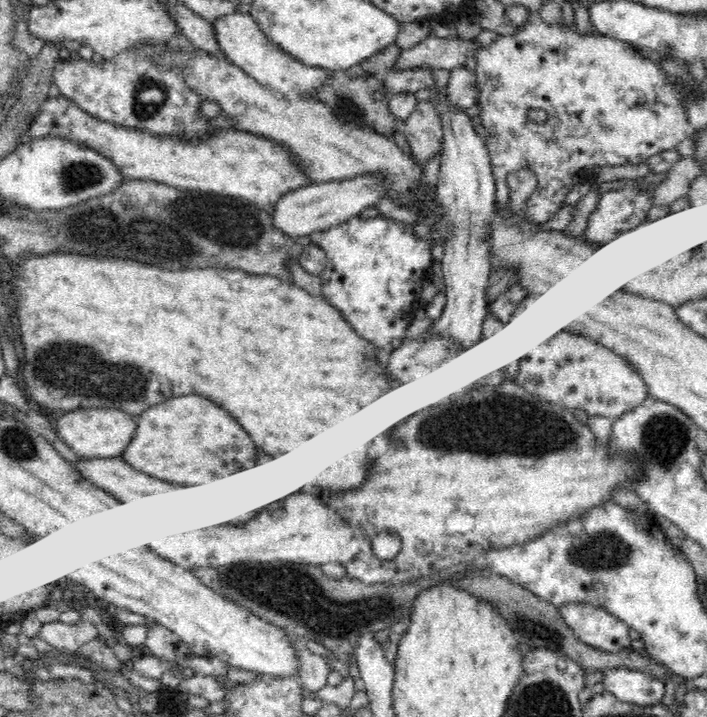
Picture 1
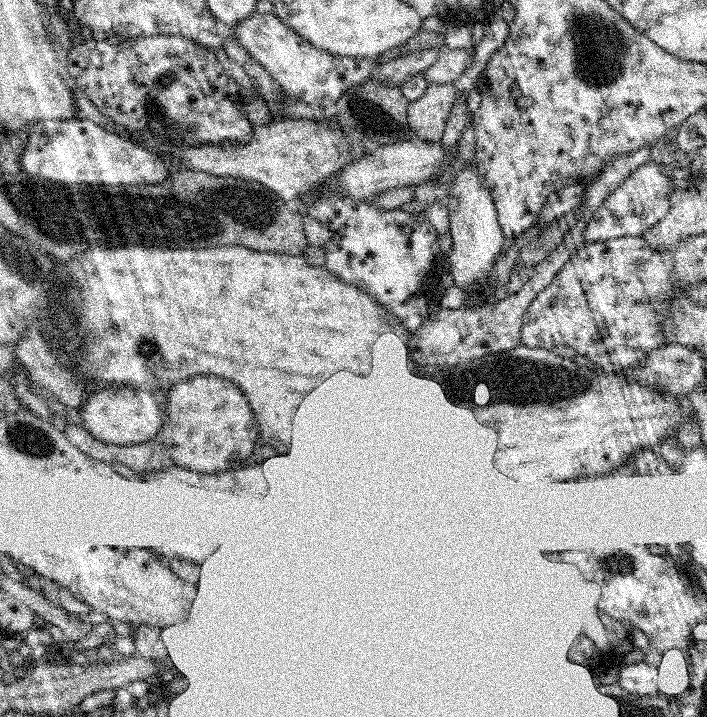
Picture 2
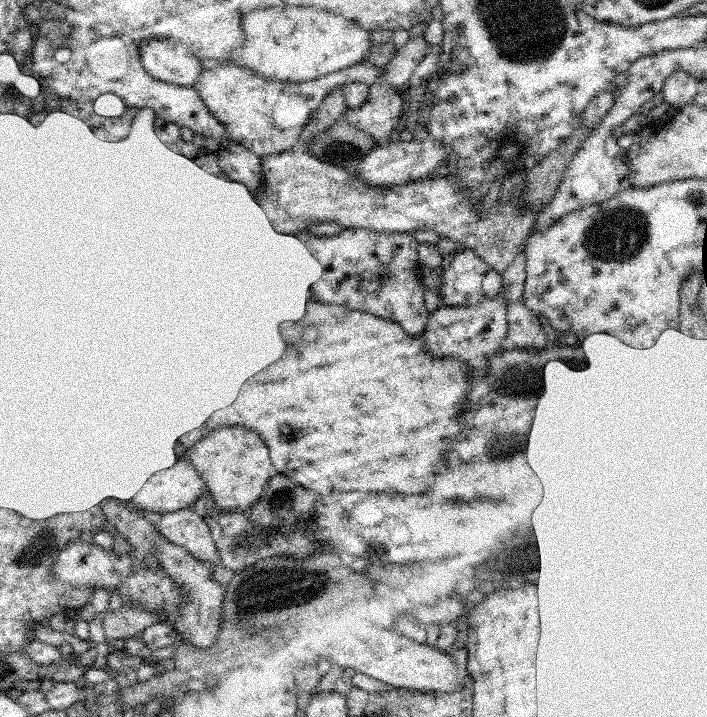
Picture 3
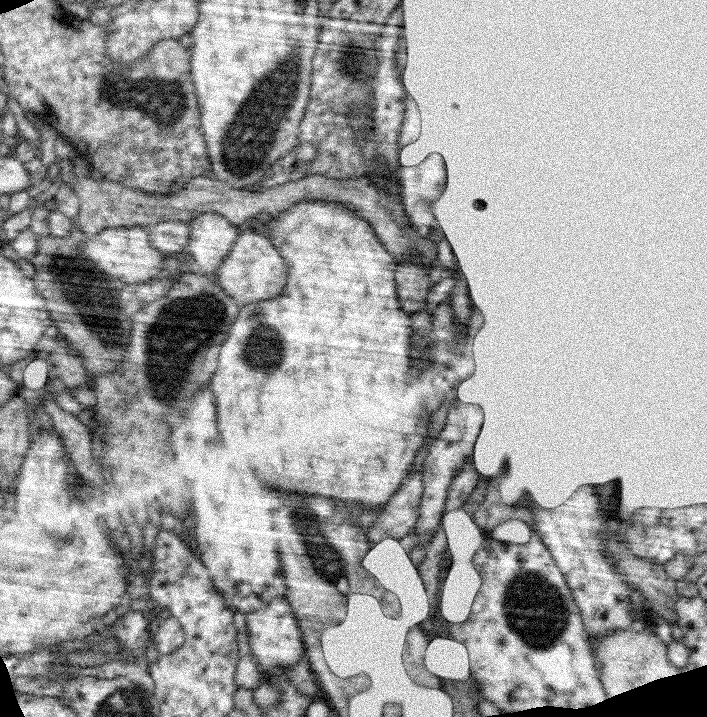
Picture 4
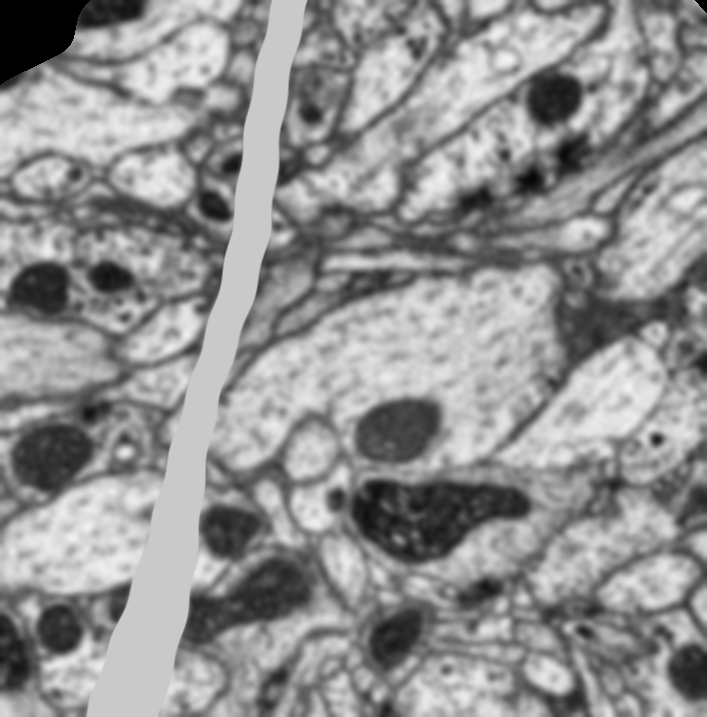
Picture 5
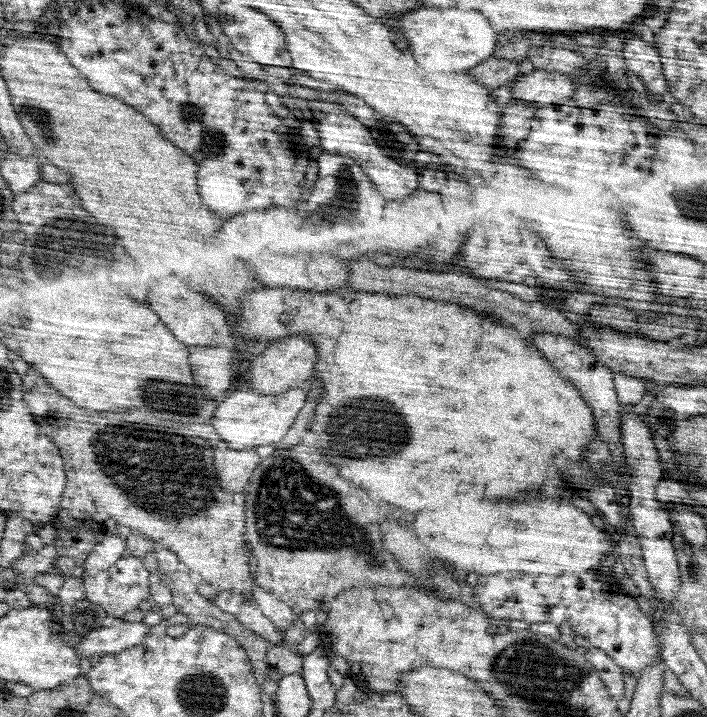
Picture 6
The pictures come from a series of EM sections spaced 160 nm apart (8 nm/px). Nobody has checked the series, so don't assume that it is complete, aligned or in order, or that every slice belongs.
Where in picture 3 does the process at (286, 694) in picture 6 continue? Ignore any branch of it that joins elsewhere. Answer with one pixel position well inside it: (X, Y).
(328, 715)

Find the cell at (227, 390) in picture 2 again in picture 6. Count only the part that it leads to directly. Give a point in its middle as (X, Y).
(289, 363)

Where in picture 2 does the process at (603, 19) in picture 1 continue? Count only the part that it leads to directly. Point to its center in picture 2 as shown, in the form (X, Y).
(684, 25)

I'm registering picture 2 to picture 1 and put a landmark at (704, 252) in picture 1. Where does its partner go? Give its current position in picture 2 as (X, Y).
(694, 213)

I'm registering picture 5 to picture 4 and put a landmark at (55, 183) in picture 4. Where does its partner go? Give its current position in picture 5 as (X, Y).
(312, 696)

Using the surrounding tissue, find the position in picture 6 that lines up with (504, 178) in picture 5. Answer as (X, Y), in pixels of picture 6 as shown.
(580, 300)

